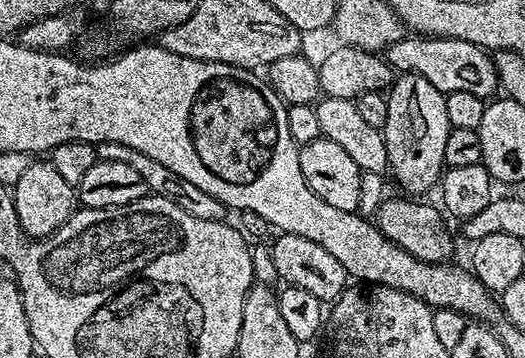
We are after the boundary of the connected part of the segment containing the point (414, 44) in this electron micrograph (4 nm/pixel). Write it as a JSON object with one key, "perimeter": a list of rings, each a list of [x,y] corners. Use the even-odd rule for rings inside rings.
{"perimeter":[[[410,34],[394,44],[389,44],[385,50],[384,59],[389,62],[395,73],[417,72],[419,76],[428,78],[428,82],[432,82],[432,86],[436,86],[436,90],[444,94],[465,90],[467,94],[490,98],[500,88],[493,55],[487,49],[481,48],[479,44],[460,38],[451,36],[419,38],[417,35]]]}

